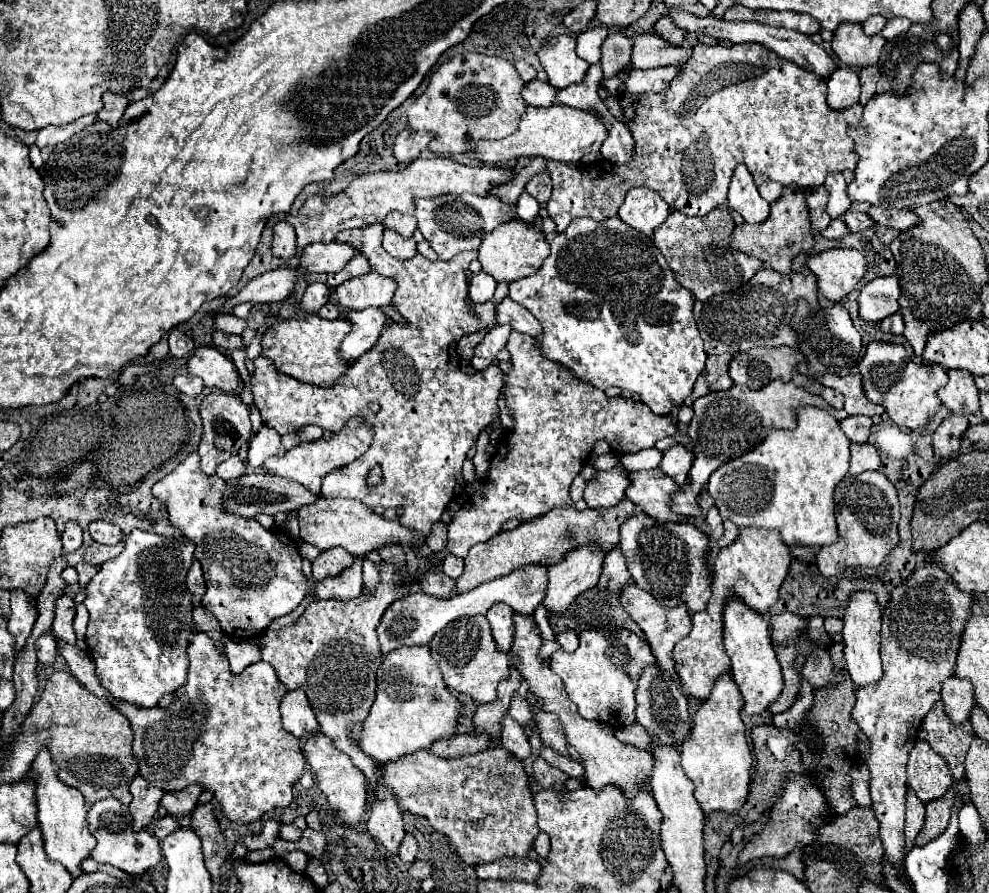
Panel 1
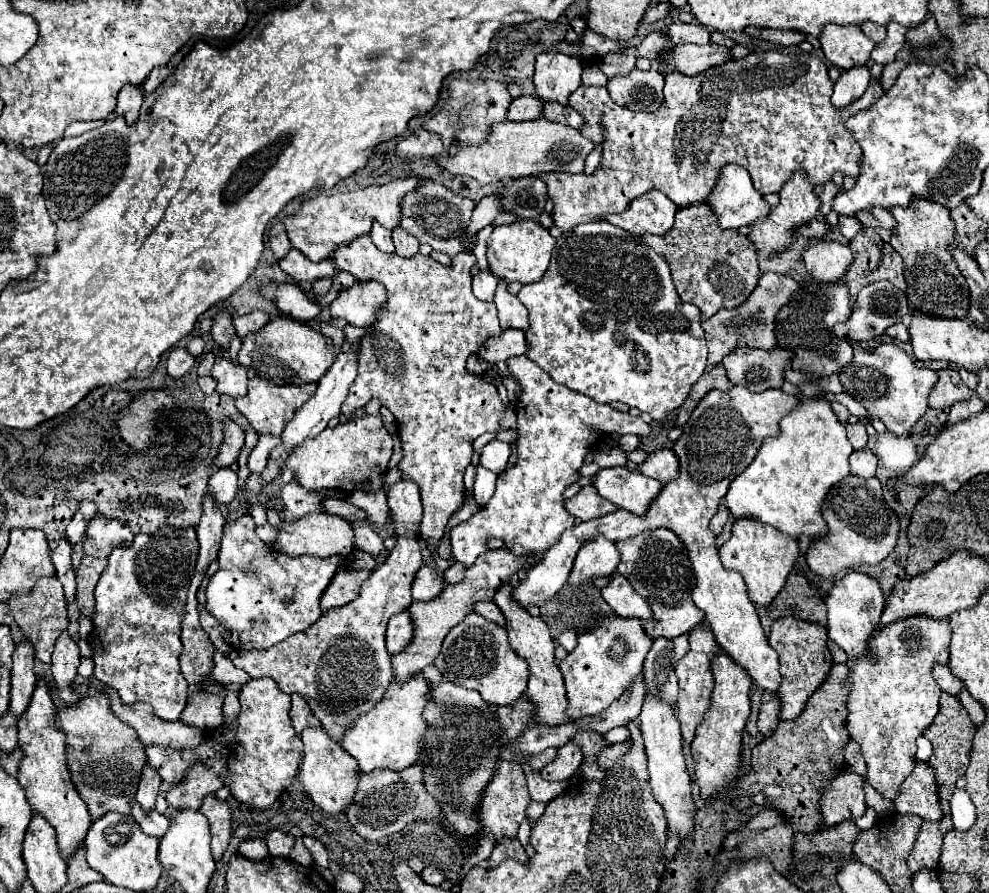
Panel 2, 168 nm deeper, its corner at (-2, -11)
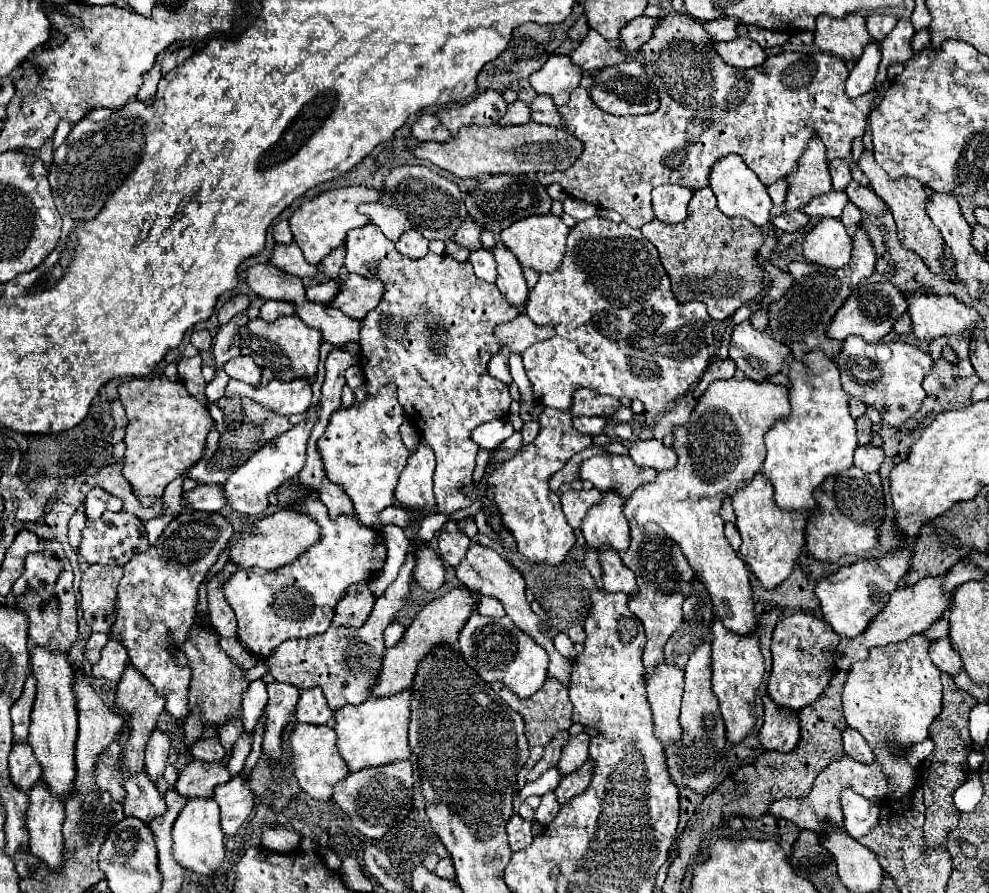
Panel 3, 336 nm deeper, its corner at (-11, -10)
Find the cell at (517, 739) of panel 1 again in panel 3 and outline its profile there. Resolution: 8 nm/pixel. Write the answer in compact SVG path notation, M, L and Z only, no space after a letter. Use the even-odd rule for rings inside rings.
M550 791L550 793L542 795L542 803L540 803L540 807L536 809L534 819L536 819L540 825L548 825L548 823L556 817L558 809L560 809L560 803L556 801L554 791Z

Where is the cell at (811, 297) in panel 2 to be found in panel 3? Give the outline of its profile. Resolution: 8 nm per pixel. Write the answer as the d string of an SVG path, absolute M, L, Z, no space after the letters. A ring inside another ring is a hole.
M858 229L854 233L854 249L852 259L844 269L826 269L816 263L790 263L788 271L794 277L792 289L784 293L784 297L770 305L770 323L768 333L772 339L788 345L792 349L794 359L802 359L802 355L810 353L812 349L822 349L828 359L834 359L840 353L842 343L826 337L826 329L832 323L832 317L836 315L836 309L844 305L846 297L852 293L852 289L860 283L860 279L870 277L876 265L876 253L870 245L870 239Z

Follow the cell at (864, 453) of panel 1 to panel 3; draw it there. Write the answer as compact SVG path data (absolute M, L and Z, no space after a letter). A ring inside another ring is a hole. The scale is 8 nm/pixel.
M864 445L858 447L854 453L854 465L860 467L864 473L876 473L884 461L884 451L880 447Z

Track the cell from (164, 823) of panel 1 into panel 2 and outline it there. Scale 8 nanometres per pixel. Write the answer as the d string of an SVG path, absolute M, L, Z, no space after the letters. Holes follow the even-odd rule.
M131 800L131 816L135 818L135 822L141 826L141 830L149 836L155 836L155 838L163 838L163 834L167 832L167 826L169 826L169 820L159 814L157 810L151 810L151 812L143 812L141 806Z

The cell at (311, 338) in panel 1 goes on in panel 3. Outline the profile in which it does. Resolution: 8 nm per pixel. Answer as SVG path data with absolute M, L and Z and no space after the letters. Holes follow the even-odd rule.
M296 315L280 317L272 323L256 319L240 329L242 355L252 357L256 365L260 365L260 369L270 373L272 379L280 379L280 381L314 377L318 371L318 361L320 361L320 353L318 353L320 345L322 345L320 331L304 325L302 319Z

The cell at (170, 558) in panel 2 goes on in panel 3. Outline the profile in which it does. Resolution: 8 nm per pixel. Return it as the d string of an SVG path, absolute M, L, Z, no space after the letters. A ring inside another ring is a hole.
M182 513L172 519L158 541L146 553L136 555L124 565L124 577L118 585L116 621L110 635L128 651L128 663L142 673L166 699L166 713L176 721L188 715L188 685L192 671L184 653L178 649L192 631L198 603L198 585L232 537L232 525L220 513Z

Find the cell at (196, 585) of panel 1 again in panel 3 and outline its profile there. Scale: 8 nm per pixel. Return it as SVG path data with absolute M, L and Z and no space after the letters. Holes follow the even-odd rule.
M230 561L224 565L224 569L220 573L216 573L210 581L208 581L208 619L210 625L214 627L214 631L226 639L236 639L238 633L238 625L236 625L236 617L234 611L228 607L226 599L224 599L224 581L228 581L232 577L232 573L238 571L238 565L232 565Z

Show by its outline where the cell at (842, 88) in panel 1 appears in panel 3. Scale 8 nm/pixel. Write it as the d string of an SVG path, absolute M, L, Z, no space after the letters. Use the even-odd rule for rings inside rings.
M876 43L866 45L862 57L858 59L858 63L854 65L854 69L846 79L846 95L850 99L868 93L874 87L878 63L880 63L880 47Z

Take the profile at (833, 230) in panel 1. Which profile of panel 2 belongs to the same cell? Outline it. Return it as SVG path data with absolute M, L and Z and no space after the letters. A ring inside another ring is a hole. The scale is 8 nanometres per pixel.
M813 218L813 222L809 220L807 224L803 224L803 226L797 230L797 234L805 236L805 238L821 238L821 236L829 234L829 224L823 222L823 220L819 220L819 218Z

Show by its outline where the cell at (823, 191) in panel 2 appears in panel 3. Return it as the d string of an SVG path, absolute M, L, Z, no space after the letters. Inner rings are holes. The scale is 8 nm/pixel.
M834 159L830 165L830 177L832 177L834 191L844 191L848 187L848 183L852 181L848 159L840 159L840 161Z

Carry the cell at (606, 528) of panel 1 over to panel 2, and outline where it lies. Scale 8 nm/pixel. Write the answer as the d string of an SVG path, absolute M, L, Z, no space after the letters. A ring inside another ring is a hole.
M499 548L499 550L487 550L485 554L481 554L477 558L477 562L467 568L465 578L459 584L453 586L445 586L443 592L439 596L435 596L429 602L413 602L409 606L411 612L411 622L413 622L413 638L409 642L409 646L405 650L401 650L399 654L391 656L391 668L393 668L393 680L395 682L407 682L409 678L413 678L415 674L419 674L425 666L433 664L435 658L441 652L441 644L443 638L447 636L447 632L457 626L459 622L463 622L463 618L473 612L475 602L479 600L493 600L495 590L509 580L511 574L517 574L521 568L527 568L531 562L531 558L519 558L519 556L511 556L507 548Z

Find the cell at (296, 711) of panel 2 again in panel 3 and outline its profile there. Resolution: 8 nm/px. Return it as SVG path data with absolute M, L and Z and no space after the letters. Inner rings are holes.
M320 687L306 689L300 693L300 701L296 705L296 721L310 723L310 725L326 725L334 717L332 709L328 707L324 693Z

